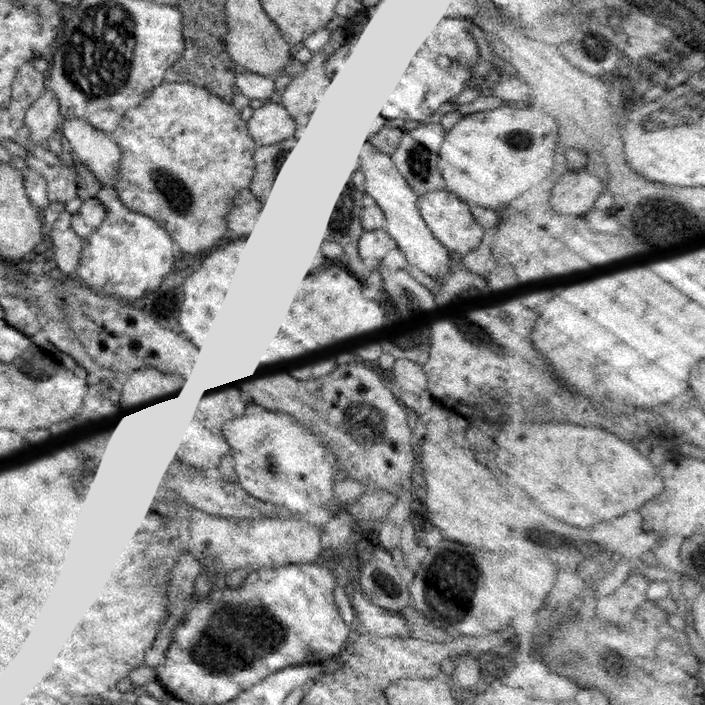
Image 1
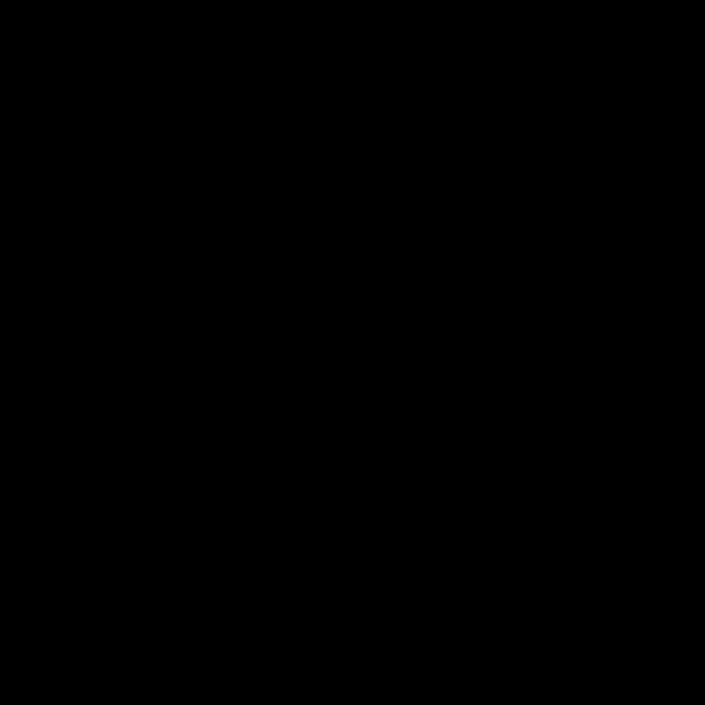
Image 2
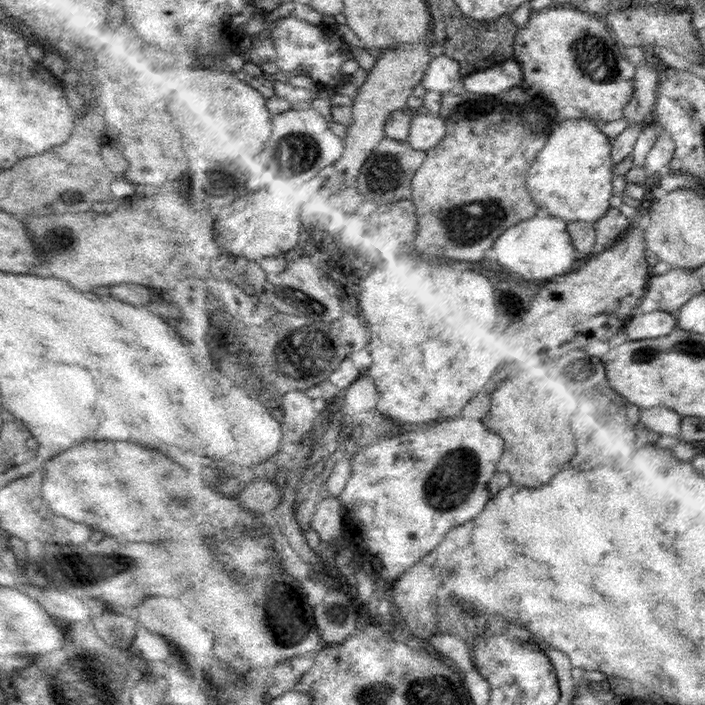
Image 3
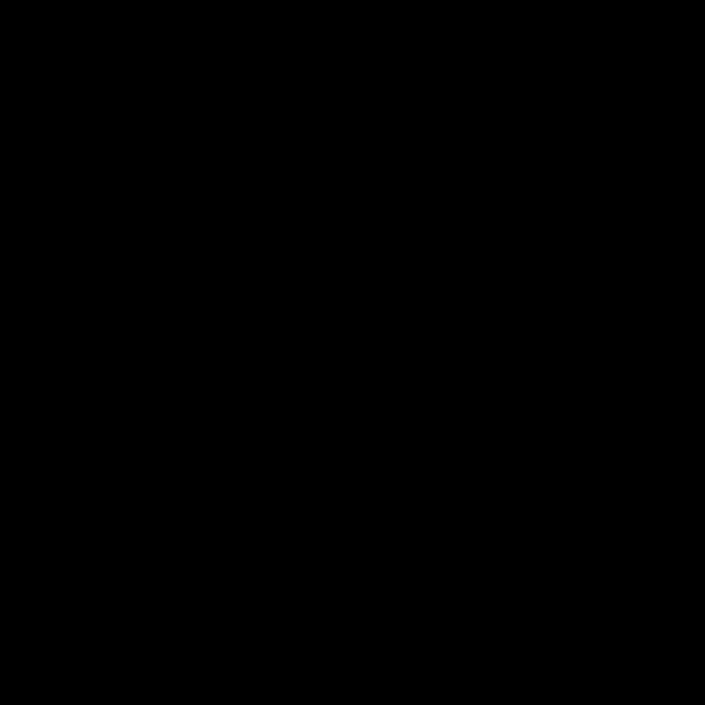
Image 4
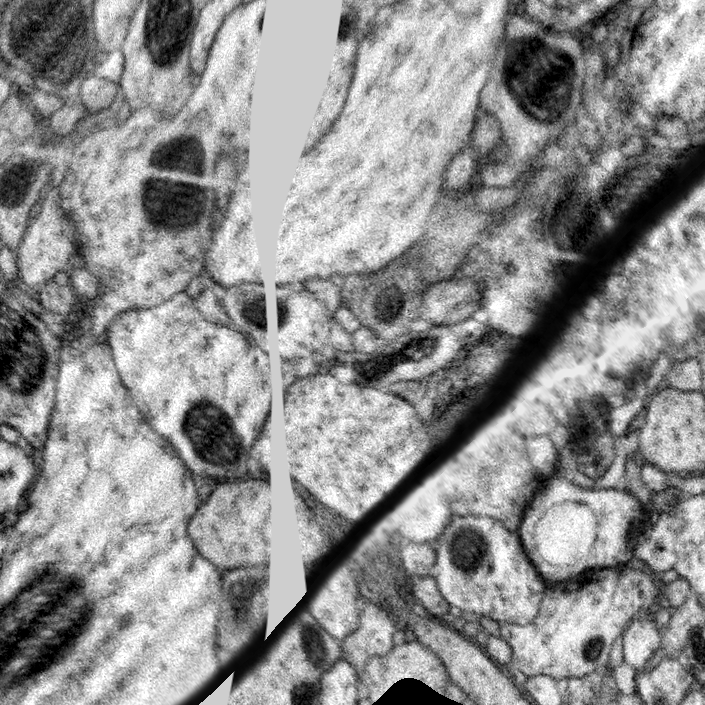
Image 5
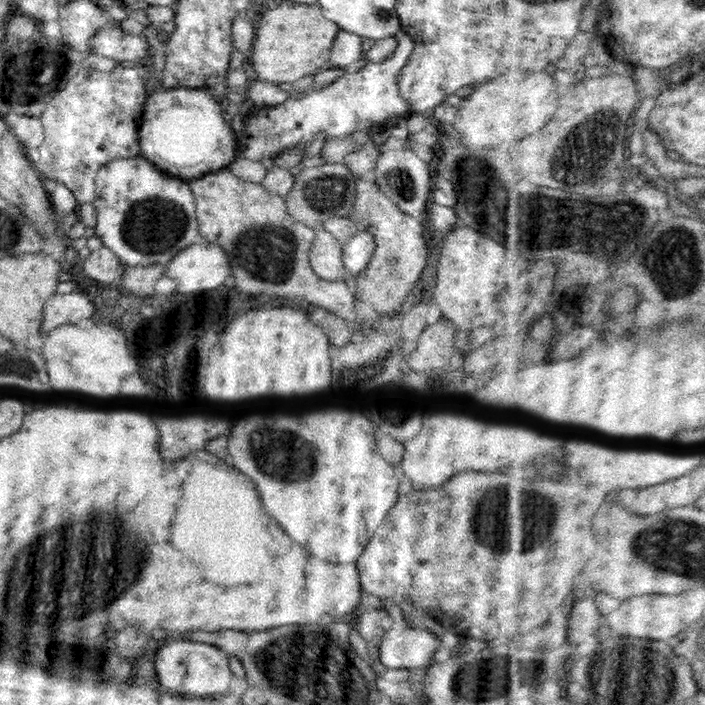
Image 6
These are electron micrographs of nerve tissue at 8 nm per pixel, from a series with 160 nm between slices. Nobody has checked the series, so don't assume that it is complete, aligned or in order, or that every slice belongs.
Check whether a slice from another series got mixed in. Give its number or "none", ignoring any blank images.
none

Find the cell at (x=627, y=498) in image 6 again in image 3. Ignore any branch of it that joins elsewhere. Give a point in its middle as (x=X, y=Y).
(x=19, y=509)

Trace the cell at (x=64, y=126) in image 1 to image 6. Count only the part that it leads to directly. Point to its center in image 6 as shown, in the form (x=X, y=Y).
(x=141, y=216)

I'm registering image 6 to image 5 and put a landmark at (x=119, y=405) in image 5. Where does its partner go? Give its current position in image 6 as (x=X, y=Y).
(x=284, y=553)

